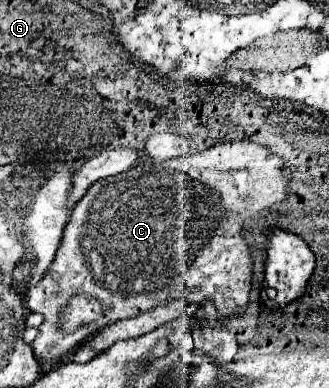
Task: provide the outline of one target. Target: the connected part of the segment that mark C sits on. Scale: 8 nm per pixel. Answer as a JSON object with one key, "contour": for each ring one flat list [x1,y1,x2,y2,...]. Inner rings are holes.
{"contour":[[254,141,218,143,204,153,176,157,164,163,138,163,124,173,96,181,74,205,48,273,26,293,28,309,44,315,44,323,38,327,38,335,32,341,34,357,56,363,62,355,90,337,90,333,96,333,120,319,146,313,172,299,186,299,194,303,212,299,220,315,244,313,252,291,254,265,252,251,242,229,248,225,248,219,286,201,288,195,292,193,288,189,288,177,284,175,284,159],[72,293,92,293,92,297,100,297,100,301,104,301,104,317,84,329,78,329,72,337,60,337,60,333,56,333,56,313,60,313,60,305,64,305]]}

